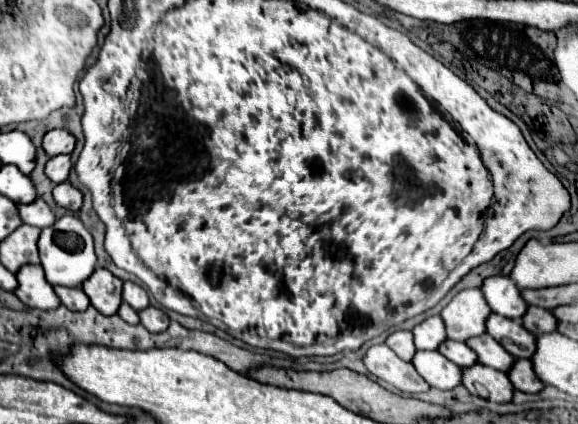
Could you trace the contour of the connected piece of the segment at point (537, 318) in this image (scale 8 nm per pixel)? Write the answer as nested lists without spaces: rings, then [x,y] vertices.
[[[529,305],[525,315],[521,317],[523,321],[523,327],[535,335],[541,335],[541,333],[551,333],[555,331],[557,327],[557,319],[551,315],[551,311],[547,309],[541,309],[541,307],[535,307],[535,305]]]

